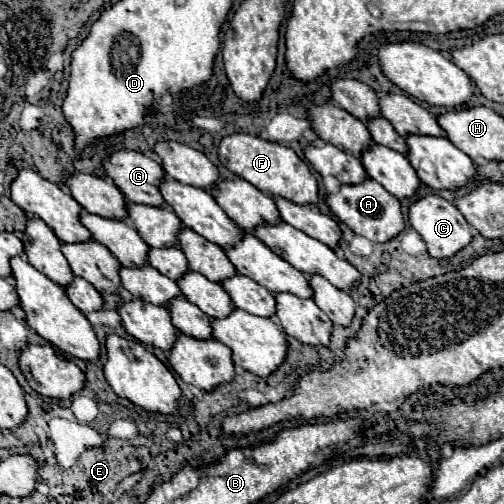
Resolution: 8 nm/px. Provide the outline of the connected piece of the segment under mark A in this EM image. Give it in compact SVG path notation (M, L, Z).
M368 178L362 184L342 186L340 192L328 196L328 206L346 226L350 226L356 234L360 234L372 242L388 242L404 230L400 200L396 196L392 196L382 184L378 184L372 178Z

